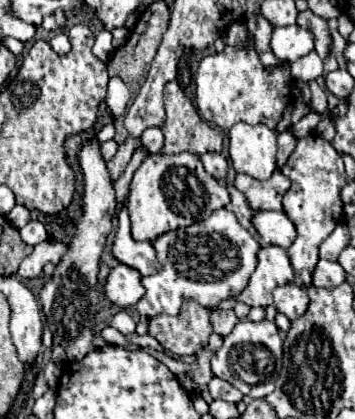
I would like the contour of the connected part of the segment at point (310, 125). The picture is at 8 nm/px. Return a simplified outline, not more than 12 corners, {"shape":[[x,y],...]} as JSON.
{"shape":[[309,112],[291,125],[291,131],[299,139],[314,131],[319,122]]}

